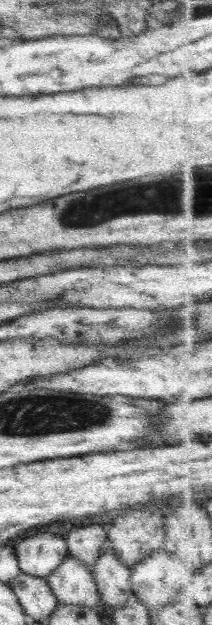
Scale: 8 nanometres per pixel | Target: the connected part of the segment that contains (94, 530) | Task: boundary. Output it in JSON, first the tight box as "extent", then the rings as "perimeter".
{"extent":[64,525,108,569],"perimeter":[[[85,525],[73,528],[64,538],[68,555],[79,559],[89,569],[93,569],[102,548],[108,543],[108,535],[101,525]]]}

